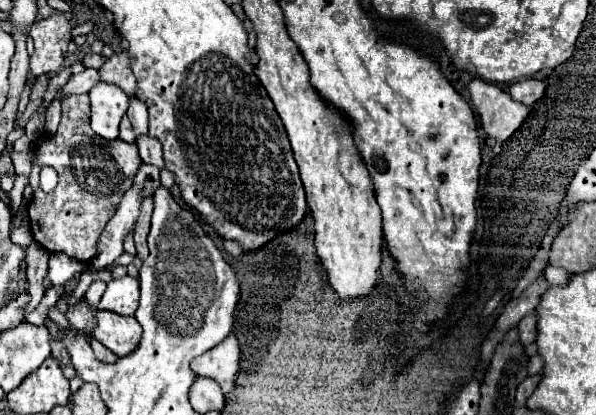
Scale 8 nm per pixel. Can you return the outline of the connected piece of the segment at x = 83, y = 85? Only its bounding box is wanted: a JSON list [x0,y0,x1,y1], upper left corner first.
[58,68,98,100]

